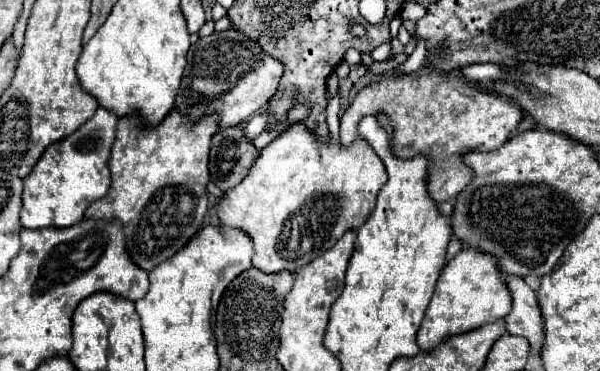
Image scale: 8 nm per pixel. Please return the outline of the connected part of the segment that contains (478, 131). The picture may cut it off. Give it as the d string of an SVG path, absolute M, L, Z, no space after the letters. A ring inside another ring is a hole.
M426 68L426 74L414 76L414 74L404 74L404 76L384 76L382 82L374 82L366 88L362 88L354 102L346 108L346 112L340 118L340 144L350 146L354 138L358 136L358 122L364 116L370 114L386 114L392 124L392 138L390 138L390 150L396 158L414 158L414 156L426 156L428 158L428 194L434 202L446 202L448 198L454 198L472 178L472 170L462 164L462 154L470 150L494 150L502 146L508 140L508 134L512 134L520 120L522 120L522 108L506 98L490 90L488 94L482 92L474 82L468 82L462 74L446 74L434 68Z

